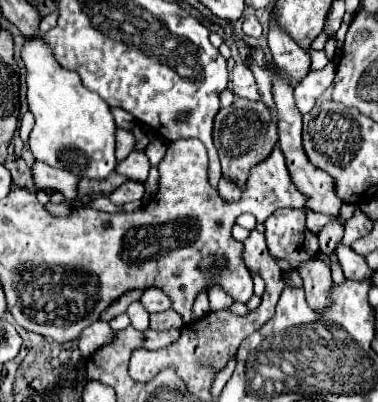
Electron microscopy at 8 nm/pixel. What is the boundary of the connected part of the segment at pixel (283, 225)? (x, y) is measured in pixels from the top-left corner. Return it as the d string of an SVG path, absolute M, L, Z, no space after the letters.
M281 209L265 221L265 239L271 255L289 259L293 269L303 261L313 259L319 245L317 235L305 227L305 213L301 209Z

